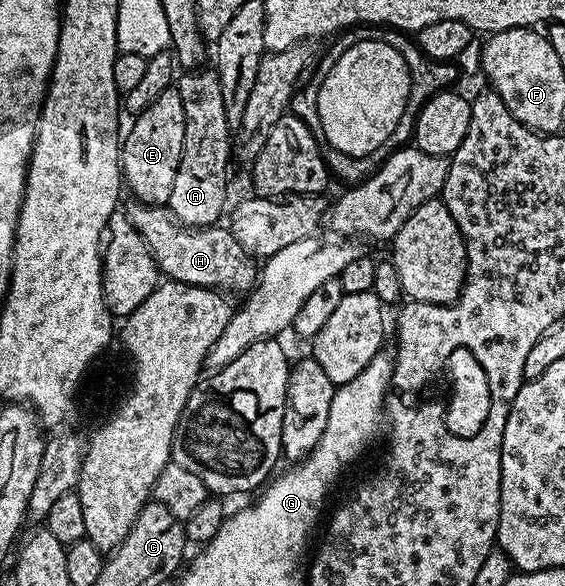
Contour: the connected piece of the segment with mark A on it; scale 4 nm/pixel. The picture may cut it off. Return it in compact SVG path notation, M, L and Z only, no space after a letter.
M192 69L177 82L181 104L185 104L185 140L181 148L181 164L166 207L176 222L188 228L213 226L220 221L223 205L227 202L227 165L233 162L233 144L228 141L231 127L225 120L221 80L214 69L203 69Z

